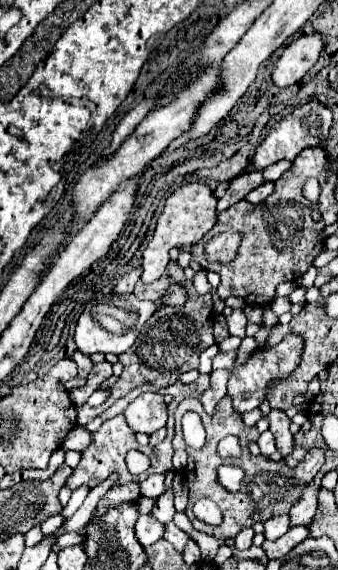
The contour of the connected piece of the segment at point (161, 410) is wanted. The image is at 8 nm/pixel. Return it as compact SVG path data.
M141 393L127 409L125 409L127 425L135 433L155 433L167 423L167 405L159 393Z

